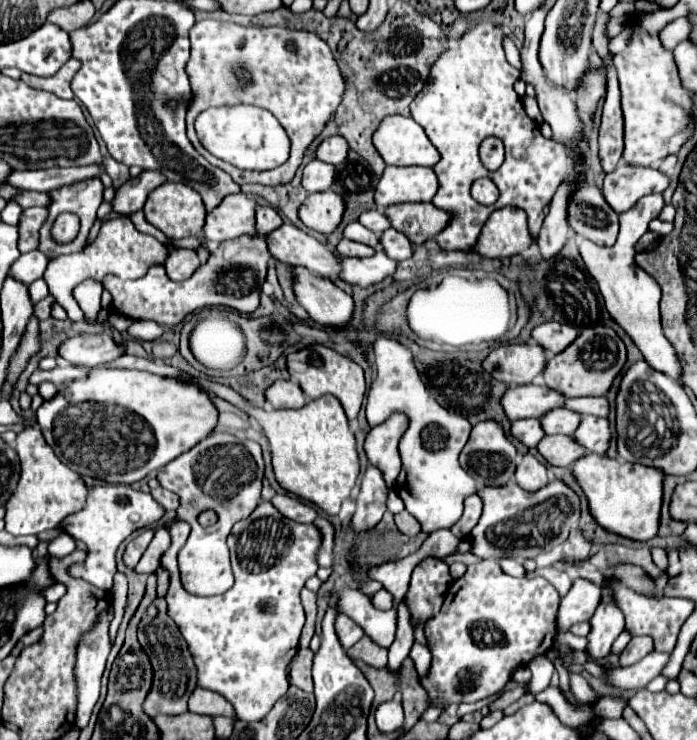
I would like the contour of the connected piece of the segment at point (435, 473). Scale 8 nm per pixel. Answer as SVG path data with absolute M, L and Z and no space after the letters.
M378 337L374 341L374 365L376 379L372 381L366 403L366 419L370 427L382 423L394 411L402 411L410 417L410 425L400 441L402 473L396 481L396 491L404 501L406 511L420 521L424 533L448 529L462 517L462 501L476 493L474 479L458 463L458 455L470 437L472 425L468 419L446 411L434 397L430 397L418 375L410 349L402 343Z

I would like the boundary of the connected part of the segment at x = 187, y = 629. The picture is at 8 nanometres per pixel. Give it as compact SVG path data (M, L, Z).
M262 501L250 517L238 521L228 535L228 549L234 571L234 587L224 595L214 597L198 597L190 595L180 583L178 571L178 551L184 547L190 525L188 523L172 523L170 525L172 547L162 557L162 567L170 571L170 589L166 595L168 615L180 627L182 637L186 639L196 667L198 667L198 687L210 687L216 693L224 695L236 709L236 715L247 723L264 719L274 703L286 695L288 691L288 663L298 651L300 631L304 627L304 609L300 603L300 591L306 579L314 577L318 571L316 555L322 545L322 535L316 525L302 525L286 519L270 501Z

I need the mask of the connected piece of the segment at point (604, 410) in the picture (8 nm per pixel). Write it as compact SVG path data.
M574 397L574 399L566 399L566 407L580 415L608 417L610 413L610 403L606 397Z

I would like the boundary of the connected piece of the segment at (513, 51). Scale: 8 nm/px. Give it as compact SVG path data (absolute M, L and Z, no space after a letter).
M506 37L506 39L504 39L504 51L506 51L506 59L508 59L508 63L510 63L510 65L514 65L516 69L520 69L520 71L522 71L520 51L516 49L516 45L512 43L512 39L510 39L510 37Z

